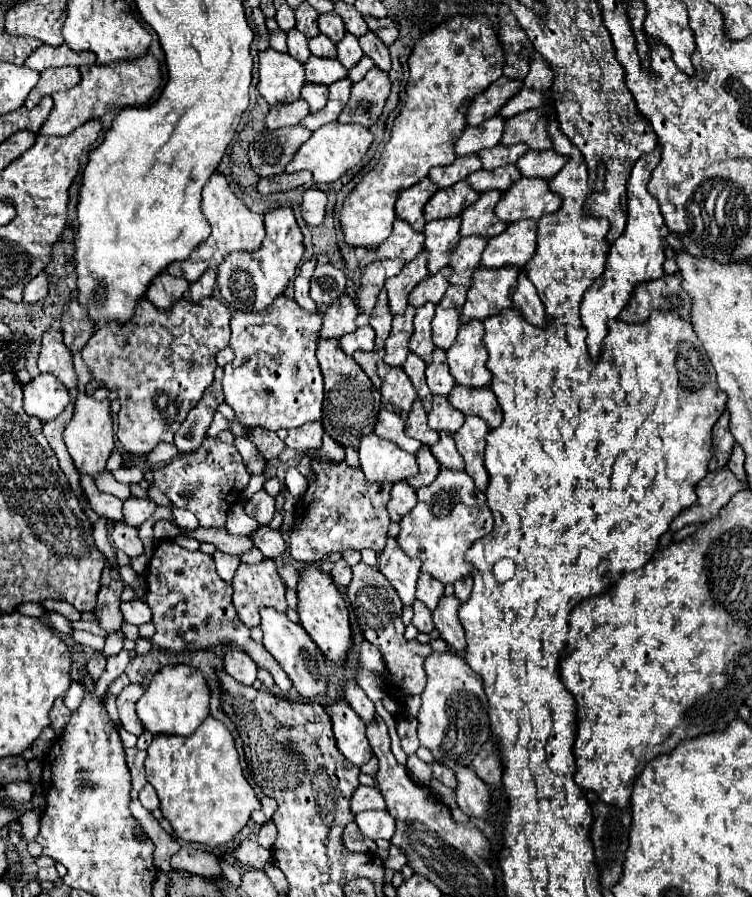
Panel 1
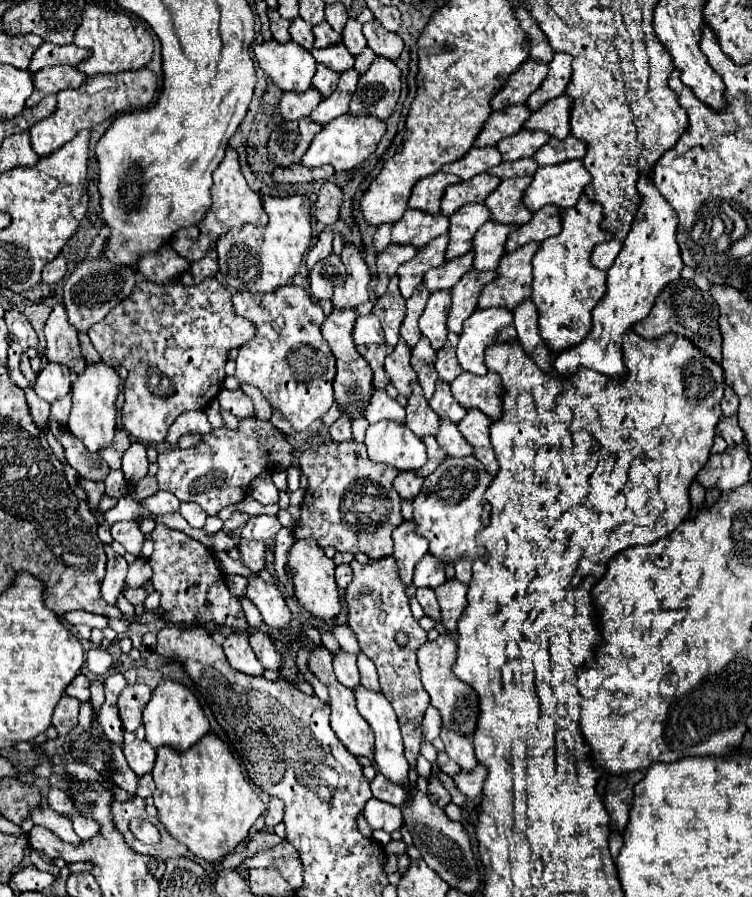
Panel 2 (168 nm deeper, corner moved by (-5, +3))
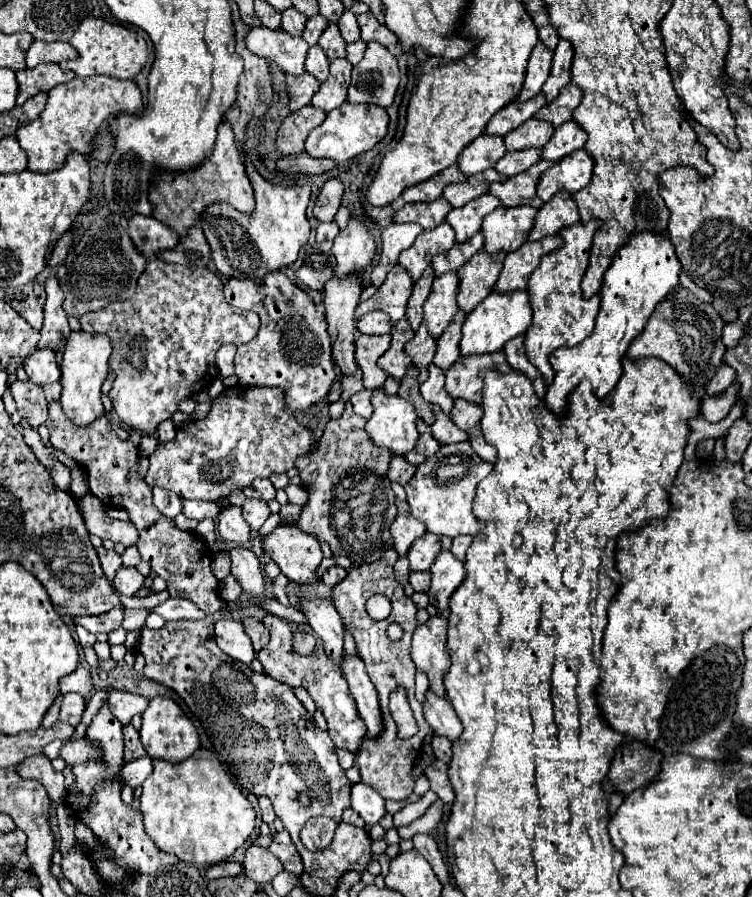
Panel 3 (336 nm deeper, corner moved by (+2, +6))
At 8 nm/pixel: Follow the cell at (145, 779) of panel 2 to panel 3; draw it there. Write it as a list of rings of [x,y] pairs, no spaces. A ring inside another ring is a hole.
[[[142,757],[142,759],[136,759],[132,763],[126,763],[120,771],[120,777],[122,777],[124,785],[130,785],[132,789],[138,789],[138,787],[142,787],[142,783],[146,781],[146,777],[150,773],[152,773],[152,759]]]

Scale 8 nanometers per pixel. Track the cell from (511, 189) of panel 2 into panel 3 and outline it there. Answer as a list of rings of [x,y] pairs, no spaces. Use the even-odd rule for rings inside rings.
[[[538,161],[532,165],[532,169],[526,169],[524,173],[518,173],[516,177],[508,177],[502,183],[490,185],[490,195],[500,199],[502,207],[518,207],[518,205],[530,205],[534,209],[542,207],[542,201],[536,197],[536,183],[538,177],[550,167],[550,161]]]

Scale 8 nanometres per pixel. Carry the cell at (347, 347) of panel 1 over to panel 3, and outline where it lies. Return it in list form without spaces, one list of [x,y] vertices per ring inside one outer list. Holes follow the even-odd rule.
[[[370,311],[366,315],[362,315],[358,319],[358,333],[362,335],[384,335],[384,333],[390,333],[390,321],[388,321],[388,315],[382,313],[382,311]]]

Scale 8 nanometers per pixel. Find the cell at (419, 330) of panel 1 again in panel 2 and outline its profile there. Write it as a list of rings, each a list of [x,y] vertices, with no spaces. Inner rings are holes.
[[[439,290],[429,296],[427,308],[425,308],[423,316],[419,318],[421,334],[429,338],[431,346],[435,350],[443,348],[443,344],[447,340],[449,308],[451,308],[451,290]]]

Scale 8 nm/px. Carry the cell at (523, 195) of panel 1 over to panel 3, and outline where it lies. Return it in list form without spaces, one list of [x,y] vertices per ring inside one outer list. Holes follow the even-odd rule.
[[[584,149],[574,151],[572,155],[566,155],[558,163],[554,163],[548,171],[542,173],[536,187],[536,195],[546,203],[558,191],[576,193],[588,187],[592,177],[592,165],[594,163]]]

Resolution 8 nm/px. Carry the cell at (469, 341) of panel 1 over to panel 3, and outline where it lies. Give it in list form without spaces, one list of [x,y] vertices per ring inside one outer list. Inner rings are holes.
[[[512,291],[512,293],[490,293],[484,301],[476,305],[476,309],[466,317],[462,325],[462,341],[460,341],[460,355],[470,357],[476,353],[494,353],[502,351],[506,341],[512,337],[526,333],[532,321],[532,309],[528,303],[526,291]]]

